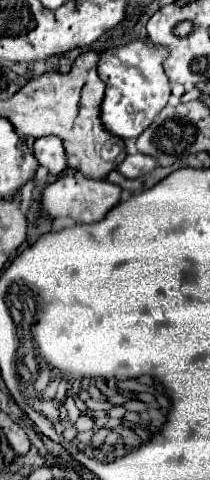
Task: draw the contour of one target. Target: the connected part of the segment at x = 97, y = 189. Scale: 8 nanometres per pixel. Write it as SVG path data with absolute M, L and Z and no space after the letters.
M64 175L50 183L42 193L42 209L48 211L50 219L70 217L76 223L96 223L106 217L106 213L120 201L120 185L106 179L88 179L84 175Z

